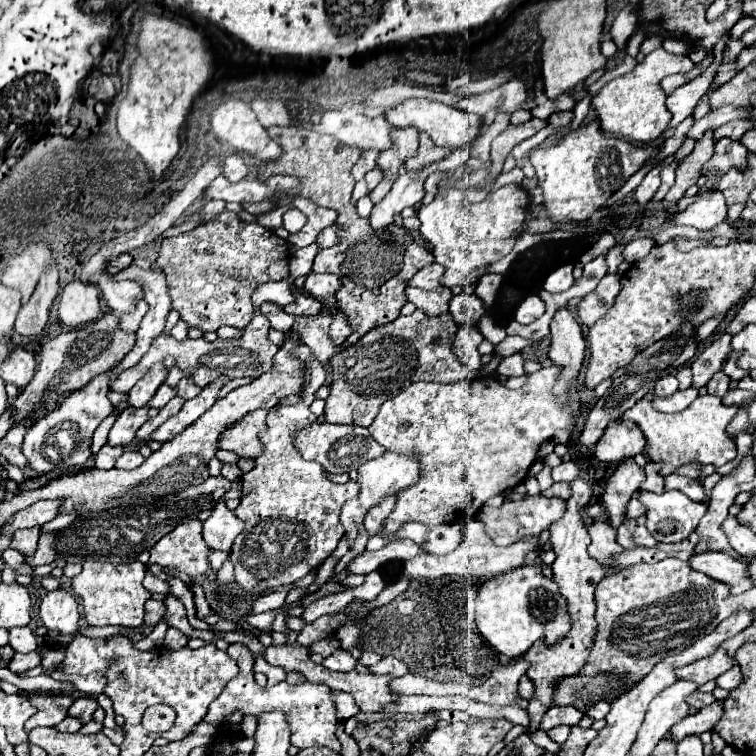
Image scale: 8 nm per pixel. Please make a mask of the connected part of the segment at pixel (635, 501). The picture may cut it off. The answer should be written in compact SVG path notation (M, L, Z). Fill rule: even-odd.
M634 494L634 498L630 500L626 512L628 512L628 518L640 518L640 516L646 514L646 506L640 502L640 496L638 494Z

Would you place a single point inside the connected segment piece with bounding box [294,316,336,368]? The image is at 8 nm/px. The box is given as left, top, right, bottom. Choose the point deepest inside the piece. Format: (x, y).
(314, 333)

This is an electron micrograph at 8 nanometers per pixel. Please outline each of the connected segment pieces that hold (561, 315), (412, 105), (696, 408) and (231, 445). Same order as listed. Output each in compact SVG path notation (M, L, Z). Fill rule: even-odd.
M564 306L556 310L552 322L550 322L550 334L552 334L552 346L548 352L548 358L554 360L556 366L562 366L564 372L554 388L554 394L564 400L564 392L568 390L570 380L574 380L580 372L582 360L584 360L584 338L582 328L574 314Z
M406 100L398 106L394 106L392 110L386 112L386 118L390 124L398 126L398 128L416 128L418 132L426 132L436 146L444 146L450 150L456 148L466 148L470 142L474 142L482 130L482 118L476 114L468 114L464 110L440 104L436 100Z
M644 396L634 408L622 414L622 420L632 420L640 426L646 436L646 456L652 462L660 462L660 476L672 474L676 468L698 460L702 464L722 466L736 458L736 444L724 432L726 424L734 418L736 406L724 406L718 396L698 396L682 412L658 412L652 406L652 400Z
M254 410L250 412L250 416L234 424L234 428L230 428L222 436L220 448L232 450L238 456L254 458L258 452L262 452L260 432L264 430L266 430L266 410Z

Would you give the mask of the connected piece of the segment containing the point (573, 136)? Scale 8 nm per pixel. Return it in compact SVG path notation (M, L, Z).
M598 120L580 124L576 130L568 130L568 126L564 126L558 128L556 134L558 132L564 134L556 144L534 148L530 152L538 184L544 190L544 206L554 222L586 220L592 212L604 206L612 192L622 188L626 180L638 172L644 160L656 156L660 150L660 146L634 146L620 138L608 138L600 132Z

